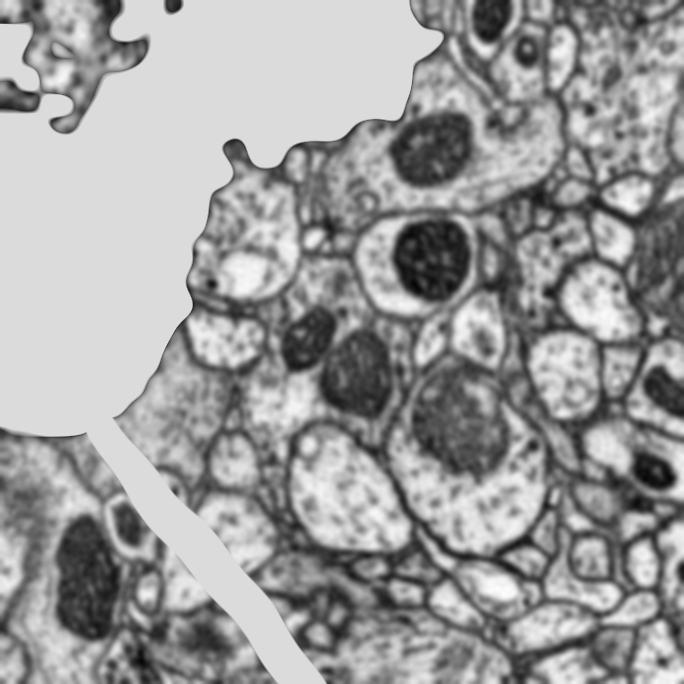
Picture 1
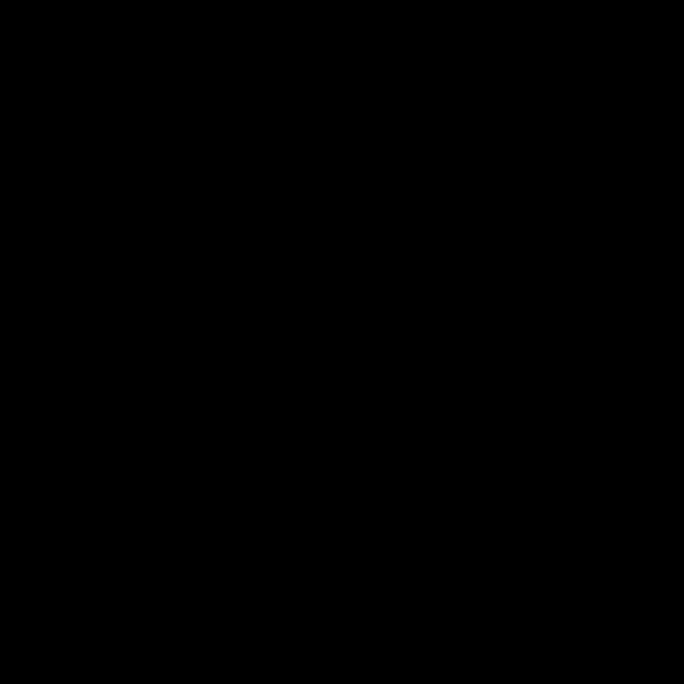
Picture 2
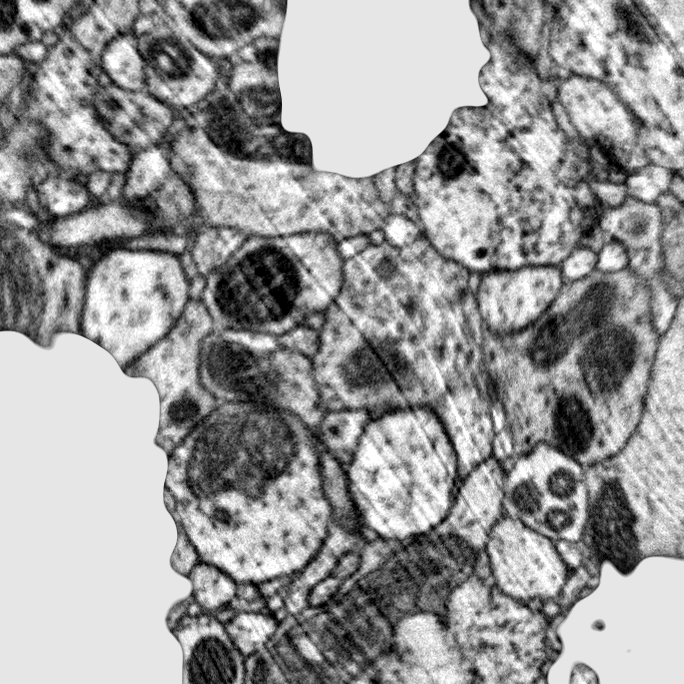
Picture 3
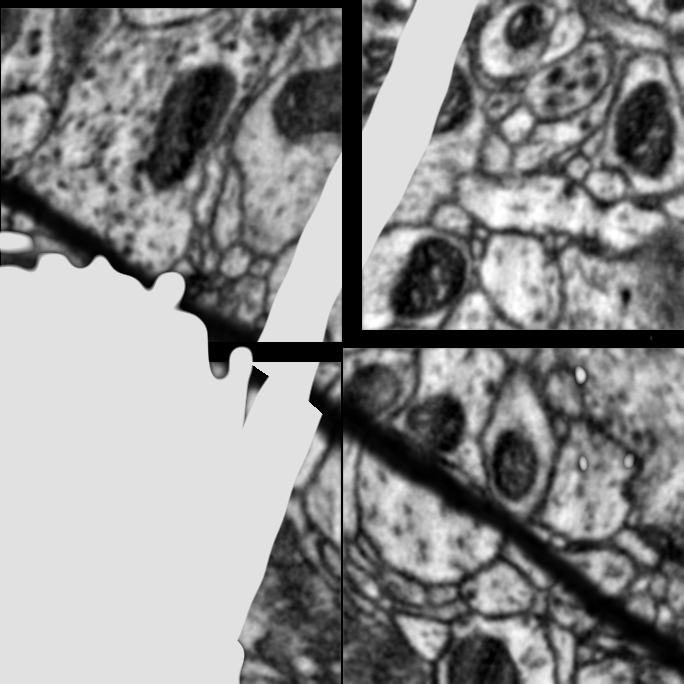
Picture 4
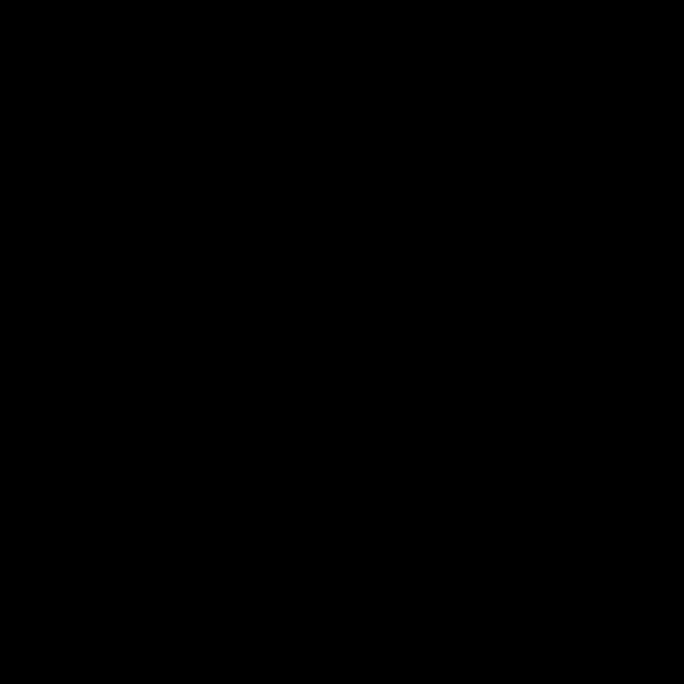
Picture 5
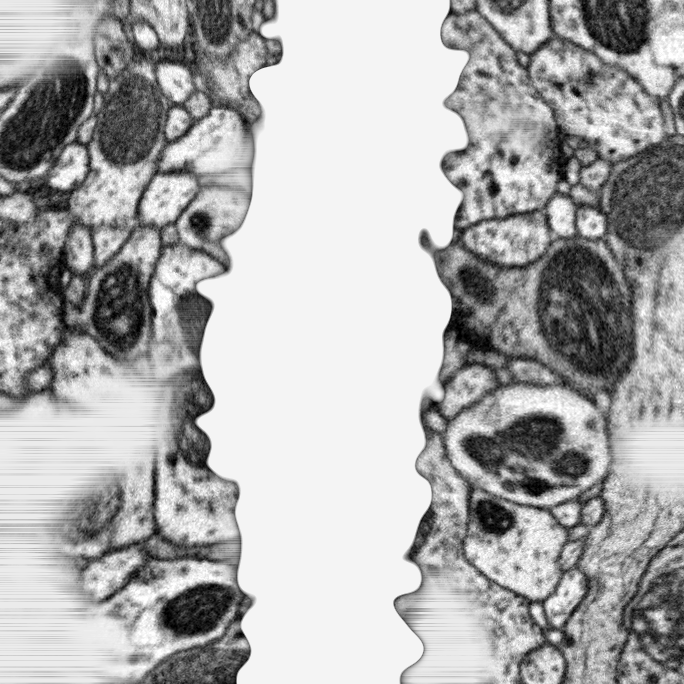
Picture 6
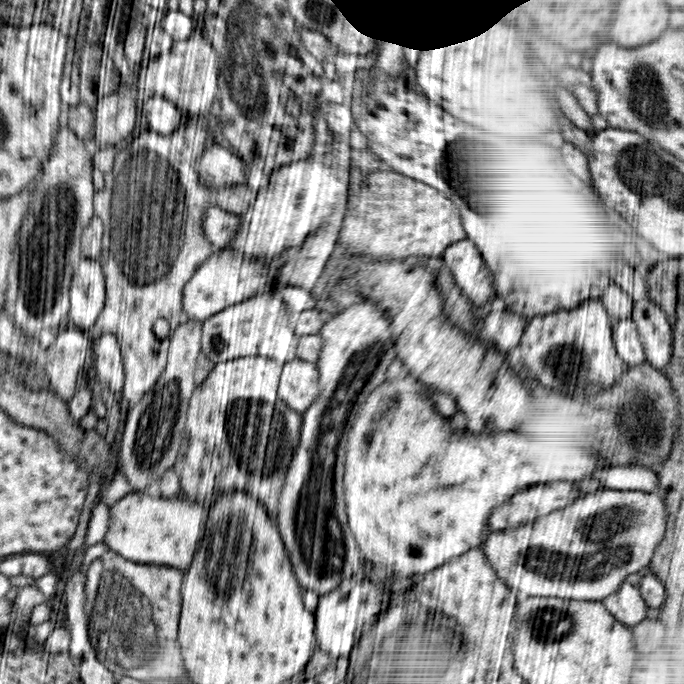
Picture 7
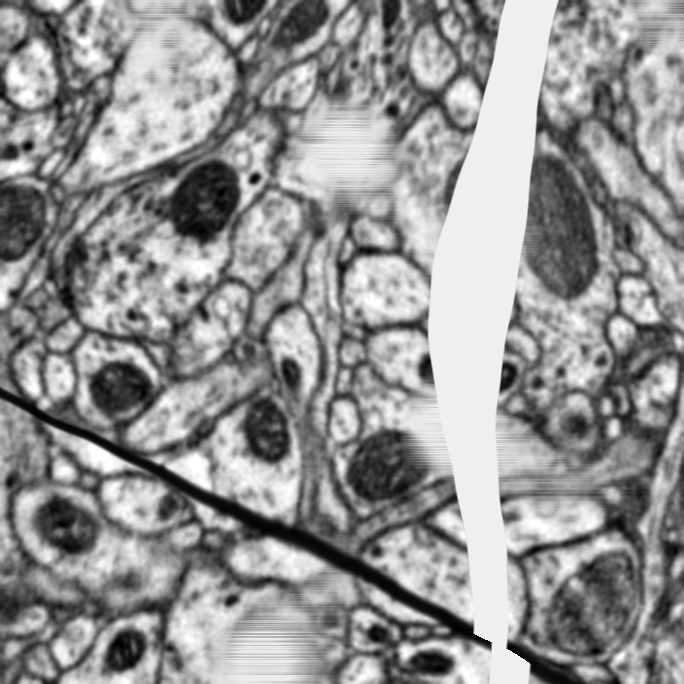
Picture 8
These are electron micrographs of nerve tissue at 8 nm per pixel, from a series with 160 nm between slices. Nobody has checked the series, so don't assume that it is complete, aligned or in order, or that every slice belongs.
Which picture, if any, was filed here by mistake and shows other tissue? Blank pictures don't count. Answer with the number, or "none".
none

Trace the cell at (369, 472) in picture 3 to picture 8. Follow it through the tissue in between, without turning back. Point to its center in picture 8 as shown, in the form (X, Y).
(236, 495)

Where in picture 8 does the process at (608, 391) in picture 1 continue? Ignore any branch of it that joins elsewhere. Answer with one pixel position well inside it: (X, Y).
(621, 332)

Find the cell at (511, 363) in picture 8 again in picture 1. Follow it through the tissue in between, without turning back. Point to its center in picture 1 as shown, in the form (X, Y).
(408, 264)

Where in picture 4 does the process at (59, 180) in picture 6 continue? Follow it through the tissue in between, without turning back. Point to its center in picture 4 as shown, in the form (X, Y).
(609, 186)

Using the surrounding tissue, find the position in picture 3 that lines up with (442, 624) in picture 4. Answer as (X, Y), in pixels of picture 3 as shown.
(247, 619)

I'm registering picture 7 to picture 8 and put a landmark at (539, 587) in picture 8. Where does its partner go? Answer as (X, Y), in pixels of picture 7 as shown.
(171, 612)

